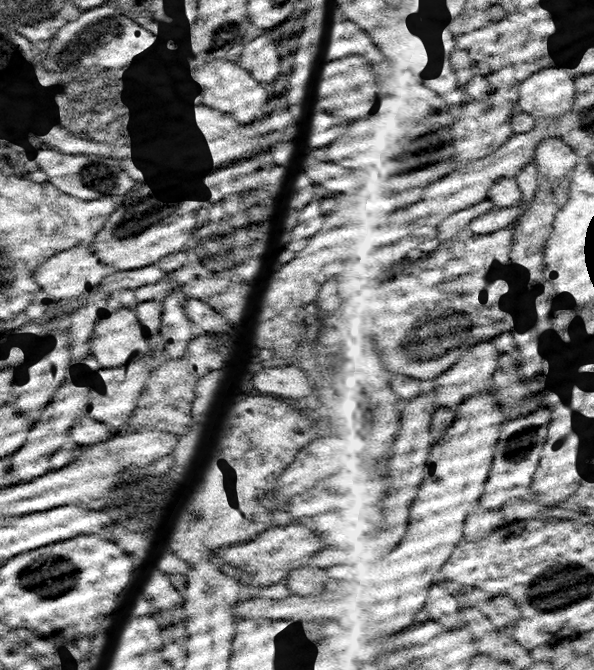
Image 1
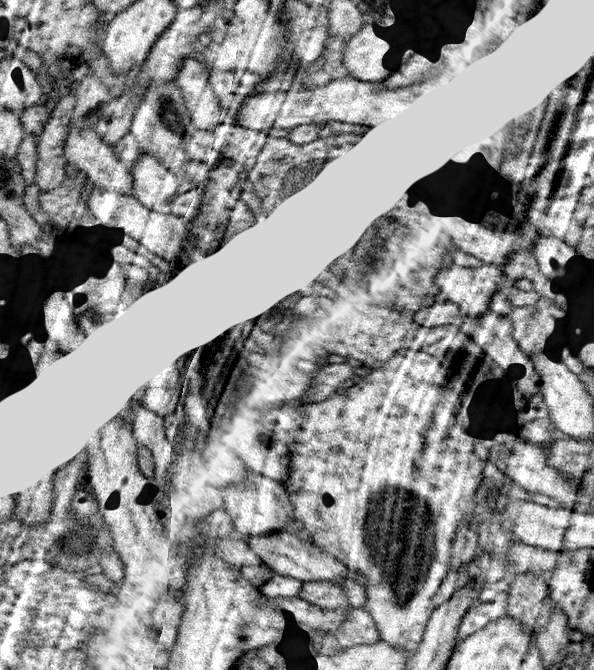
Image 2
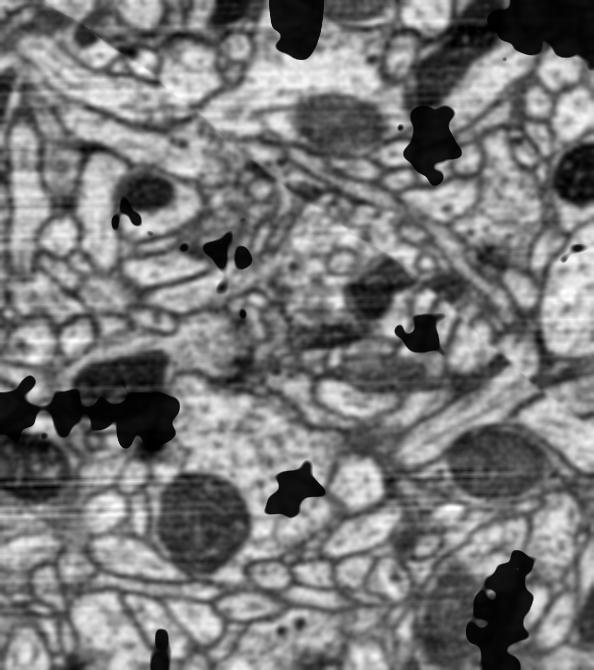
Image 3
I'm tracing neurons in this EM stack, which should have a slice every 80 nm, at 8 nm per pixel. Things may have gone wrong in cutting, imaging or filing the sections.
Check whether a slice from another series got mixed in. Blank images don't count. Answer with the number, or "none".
none

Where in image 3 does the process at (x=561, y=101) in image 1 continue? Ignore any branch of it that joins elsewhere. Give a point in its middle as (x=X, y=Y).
(x=562, y=65)

